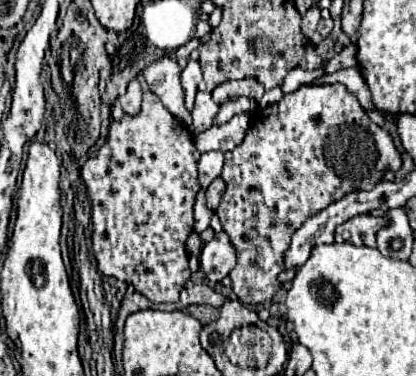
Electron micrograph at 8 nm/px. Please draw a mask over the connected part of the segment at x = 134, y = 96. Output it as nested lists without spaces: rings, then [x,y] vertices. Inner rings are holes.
[[[134,78],[130,84],[128,84],[128,90],[126,94],[122,96],[120,104],[122,104],[122,110],[130,116],[138,114],[140,112],[140,102],[142,102],[142,90],[140,90],[140,82]]]

